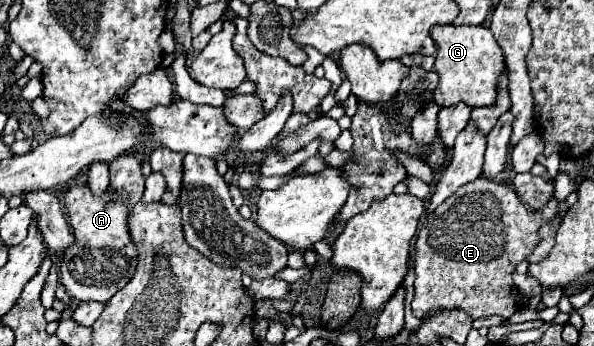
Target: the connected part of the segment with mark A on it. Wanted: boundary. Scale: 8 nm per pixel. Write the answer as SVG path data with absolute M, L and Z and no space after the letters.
M72 185L62 203L74 233L74 245L62 253L60 283L78 301L106 303L134 277L138 265L138 251L128 229L130 203L126 197L116 197L112 187L108 187L106 195L96 197L88 185Z

